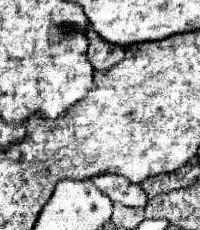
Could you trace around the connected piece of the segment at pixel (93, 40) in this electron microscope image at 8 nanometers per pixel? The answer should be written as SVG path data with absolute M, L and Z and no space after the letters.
M88 31L88 59L96 71L110 69L112 65L120 63L124 57L122 47L114 47L112 43L106 43L98 33Z

